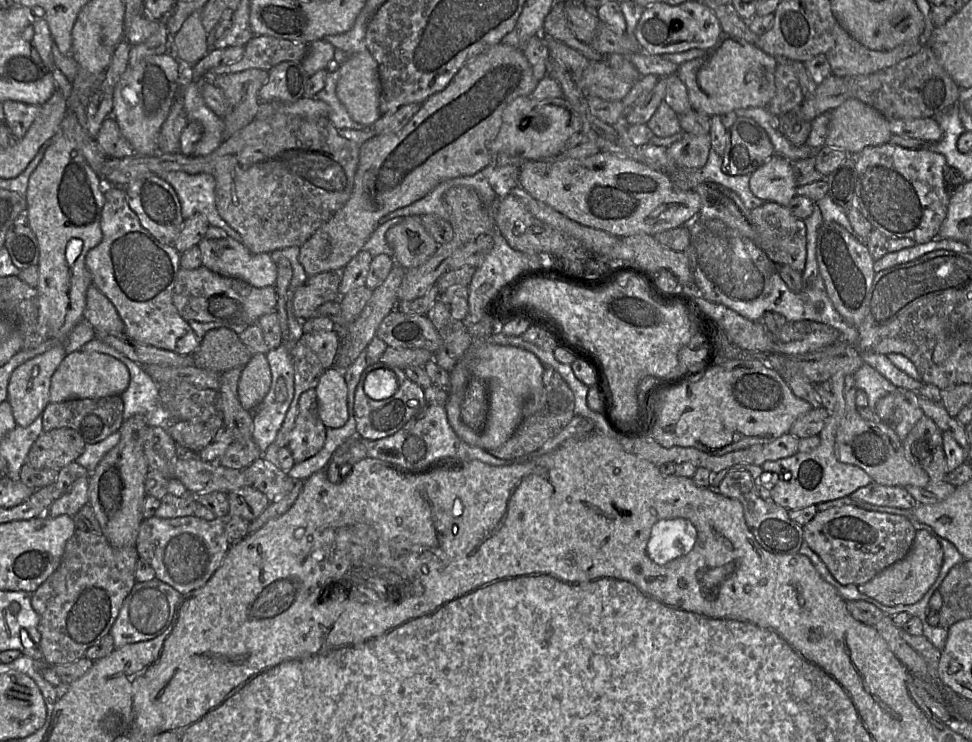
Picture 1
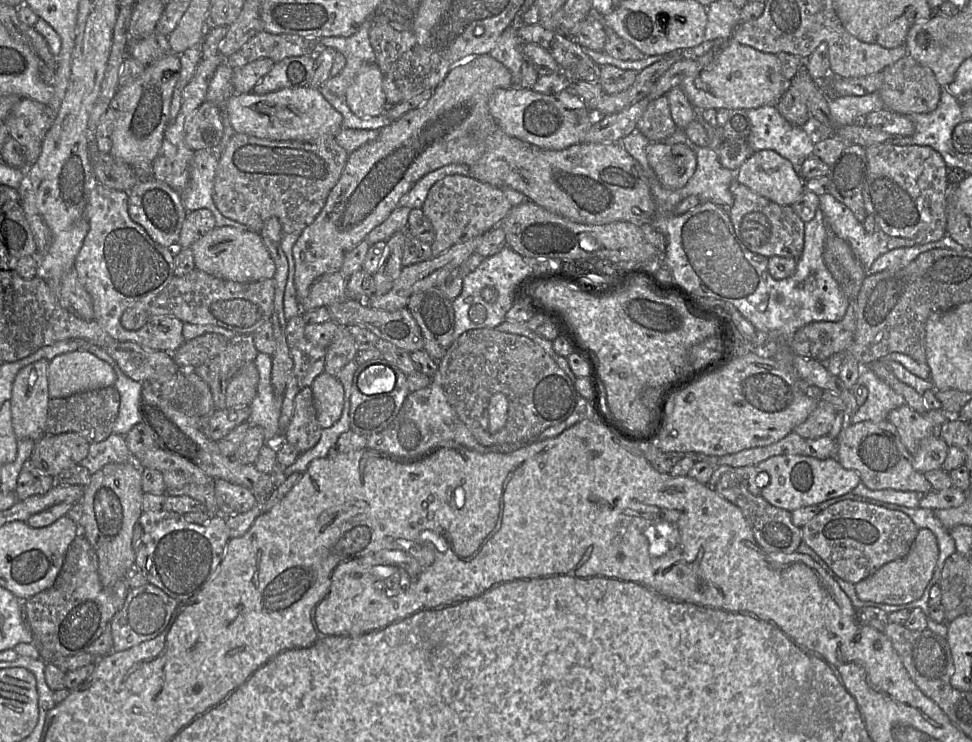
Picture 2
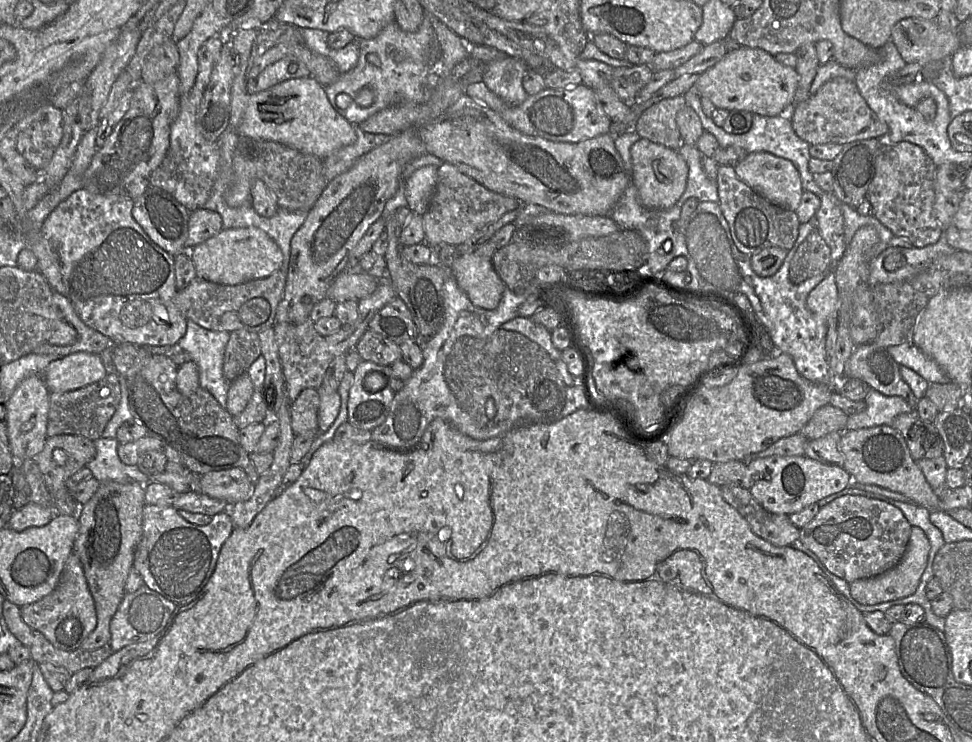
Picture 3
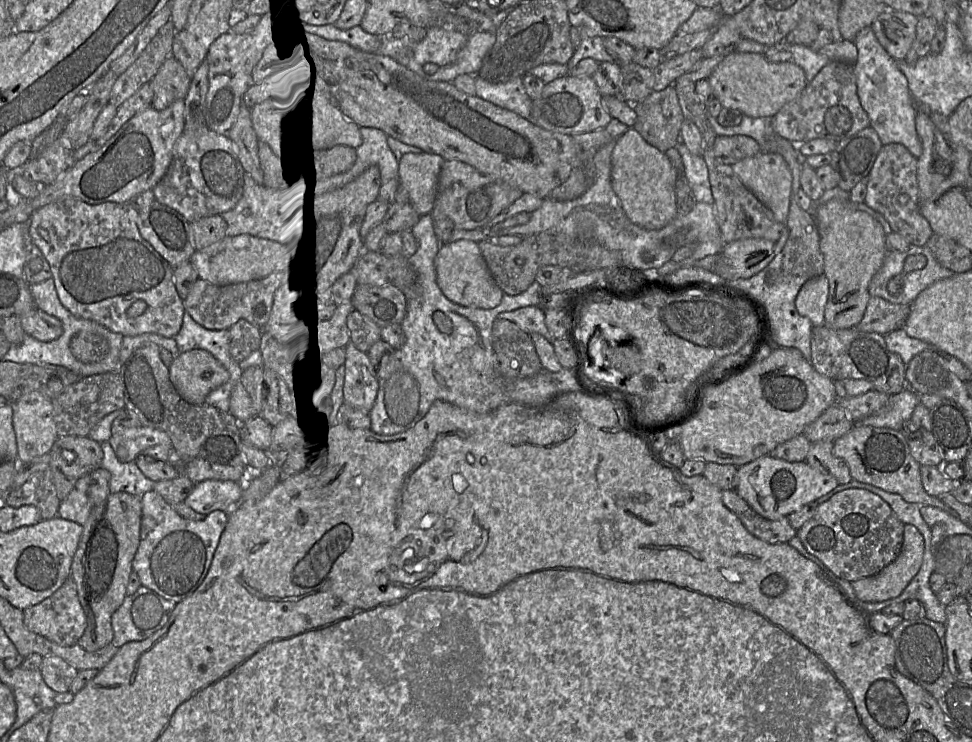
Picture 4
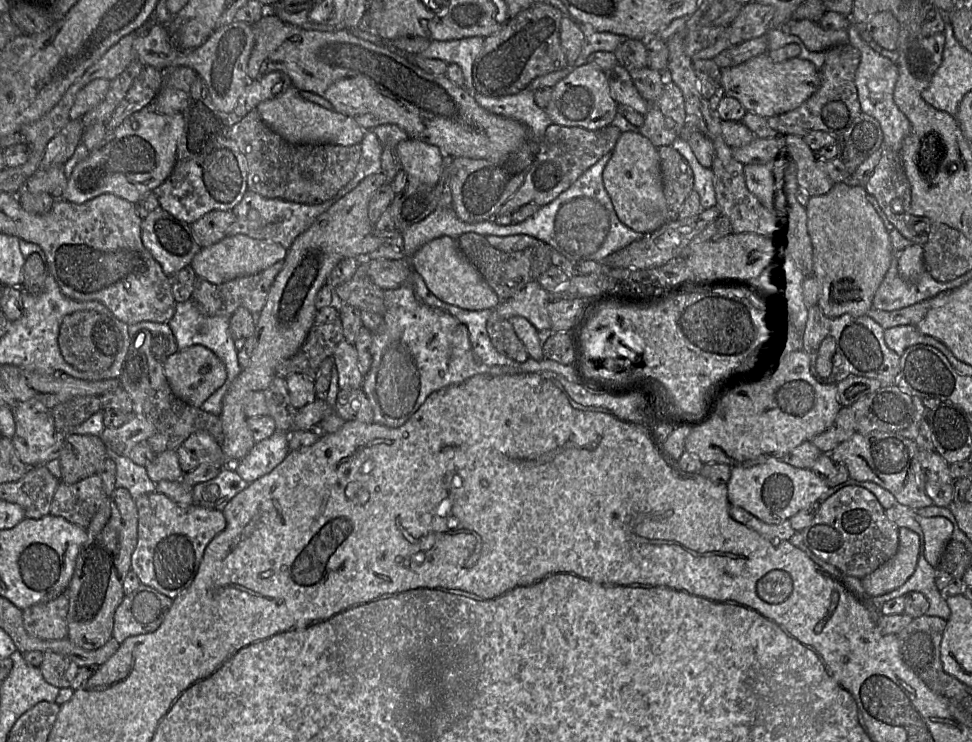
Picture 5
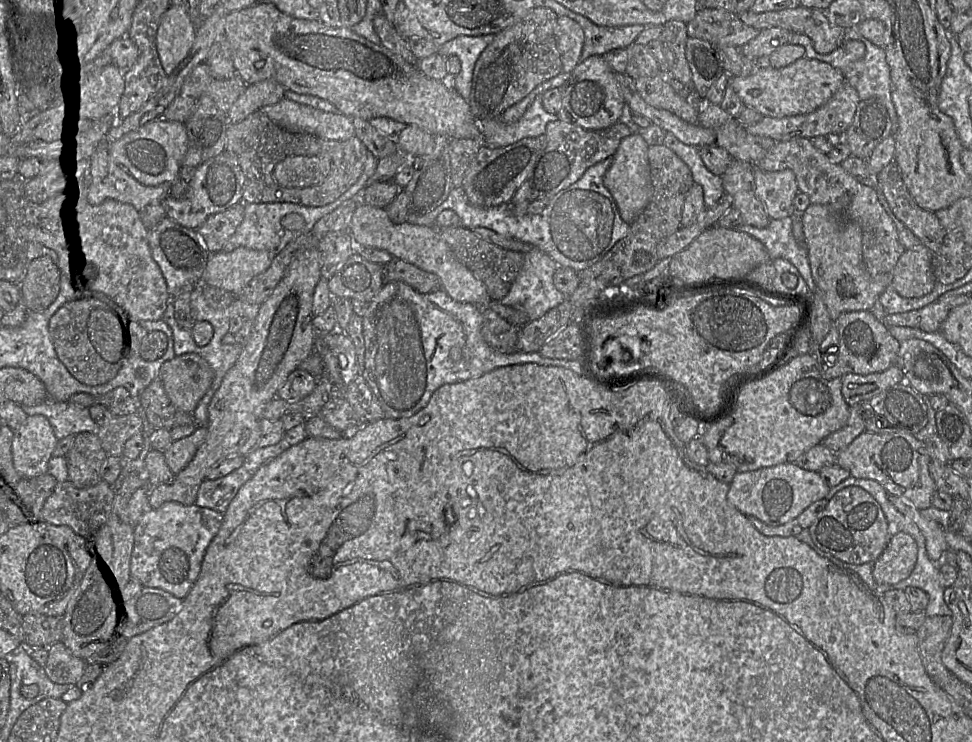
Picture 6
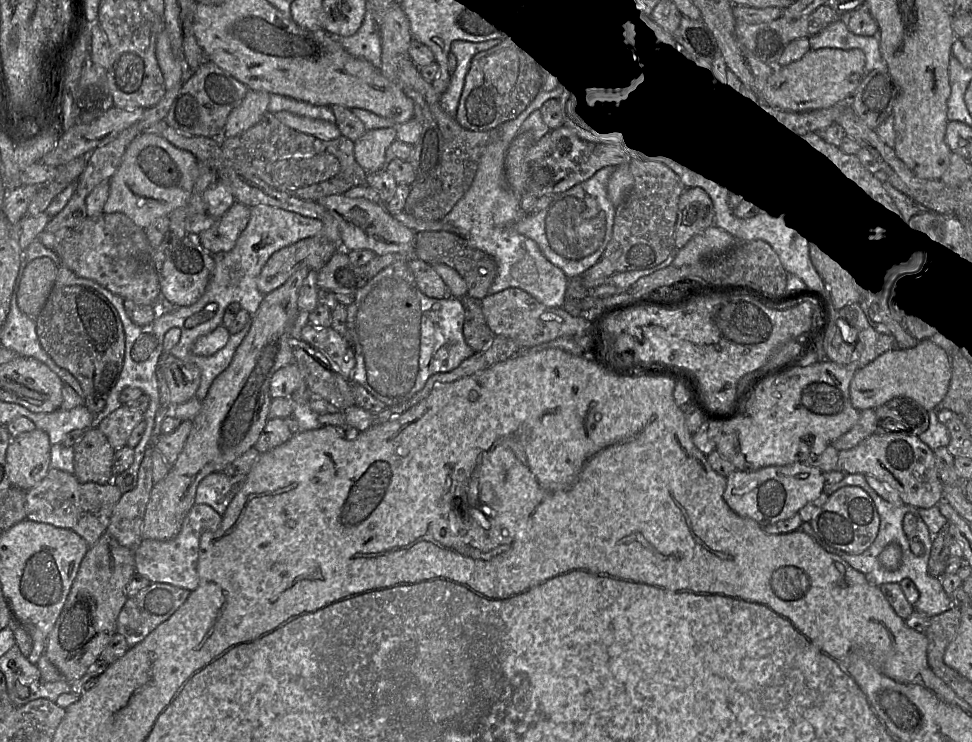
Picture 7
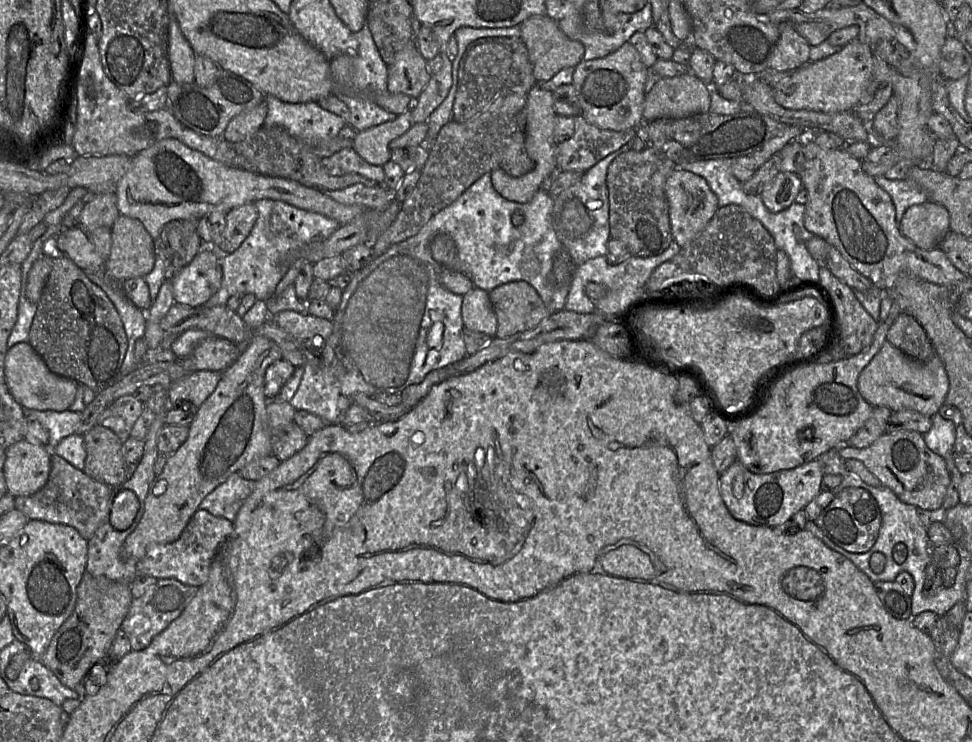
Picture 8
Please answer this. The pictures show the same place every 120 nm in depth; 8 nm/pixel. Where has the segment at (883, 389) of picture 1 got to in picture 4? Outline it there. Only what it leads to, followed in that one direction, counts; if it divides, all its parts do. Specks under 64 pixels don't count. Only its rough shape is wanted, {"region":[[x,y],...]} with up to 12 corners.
{"region":[[906,388],[890,395],[885,410],[855,423],[901,431],[919,395]]}

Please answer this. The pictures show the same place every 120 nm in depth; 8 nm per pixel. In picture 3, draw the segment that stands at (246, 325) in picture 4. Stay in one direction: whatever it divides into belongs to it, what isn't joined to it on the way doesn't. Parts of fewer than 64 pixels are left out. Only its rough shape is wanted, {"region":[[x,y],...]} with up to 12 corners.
{"region":[[230,332],[224,377],[233,382],[260,354],[258,333]]}

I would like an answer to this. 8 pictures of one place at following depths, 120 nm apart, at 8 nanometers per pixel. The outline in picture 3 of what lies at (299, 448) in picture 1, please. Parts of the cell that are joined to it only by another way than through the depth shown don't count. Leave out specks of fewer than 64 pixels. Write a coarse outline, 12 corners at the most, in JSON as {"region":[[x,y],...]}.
{"region":[[302,390],[290,403],[295,435],[319,433],[320,394]]}

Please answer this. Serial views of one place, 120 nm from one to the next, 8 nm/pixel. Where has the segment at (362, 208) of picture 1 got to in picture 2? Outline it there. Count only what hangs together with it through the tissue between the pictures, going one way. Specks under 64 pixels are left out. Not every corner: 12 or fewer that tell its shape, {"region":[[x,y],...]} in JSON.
{"region":[[490,54],[348,156],[292,253],[300,302],[423,176],[475,164]]}

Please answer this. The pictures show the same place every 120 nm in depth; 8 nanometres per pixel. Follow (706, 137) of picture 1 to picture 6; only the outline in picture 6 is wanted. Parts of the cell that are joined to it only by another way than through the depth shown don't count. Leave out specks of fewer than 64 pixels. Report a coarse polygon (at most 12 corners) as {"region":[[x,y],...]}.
{"region":[[625,137],[604,185],[629,225],[653,193],[648,147]]}

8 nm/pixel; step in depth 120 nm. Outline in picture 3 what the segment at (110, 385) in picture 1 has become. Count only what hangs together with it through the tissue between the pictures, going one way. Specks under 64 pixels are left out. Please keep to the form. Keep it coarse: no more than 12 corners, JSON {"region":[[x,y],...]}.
{"region":[[76,352],[43,373],[51,393],[107,375],[100,355]]}

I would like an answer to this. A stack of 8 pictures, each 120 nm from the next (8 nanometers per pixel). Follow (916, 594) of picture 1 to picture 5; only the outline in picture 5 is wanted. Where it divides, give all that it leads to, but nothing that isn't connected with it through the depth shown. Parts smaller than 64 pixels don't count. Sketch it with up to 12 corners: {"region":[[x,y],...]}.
{"region":[[899,528],[896,553],[860,579],[880,596],[916,568],[918,535]]}

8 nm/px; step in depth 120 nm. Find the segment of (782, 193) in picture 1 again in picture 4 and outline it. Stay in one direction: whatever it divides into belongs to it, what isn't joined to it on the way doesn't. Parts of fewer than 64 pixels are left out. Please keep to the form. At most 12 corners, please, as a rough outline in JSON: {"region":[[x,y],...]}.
{"region":[[770,152],[732,166],[742,183],[786,224],[792,174]]}

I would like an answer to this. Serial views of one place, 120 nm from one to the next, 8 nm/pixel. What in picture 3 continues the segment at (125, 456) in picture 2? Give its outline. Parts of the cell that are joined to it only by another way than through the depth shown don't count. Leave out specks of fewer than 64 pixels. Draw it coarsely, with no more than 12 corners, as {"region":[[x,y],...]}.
{"region":[[116,438],[94,441],[96,455],[86,468],[100,483],[151,479],[138,465],[124,464]]}

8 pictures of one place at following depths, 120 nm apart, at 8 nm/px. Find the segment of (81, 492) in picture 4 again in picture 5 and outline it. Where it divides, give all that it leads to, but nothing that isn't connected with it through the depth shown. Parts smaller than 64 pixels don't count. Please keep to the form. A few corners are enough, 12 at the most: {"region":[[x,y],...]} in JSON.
{"region":[[97,474],[60,481],[50,514],[86,529],[107,498]]}

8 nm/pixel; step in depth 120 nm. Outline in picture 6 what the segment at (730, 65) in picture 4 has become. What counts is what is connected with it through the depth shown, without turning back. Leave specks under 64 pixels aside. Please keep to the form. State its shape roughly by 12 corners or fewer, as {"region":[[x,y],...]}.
{"region":[[803,57],[730,76],[744,105],[782,118],[816,110],[840,69]]}

